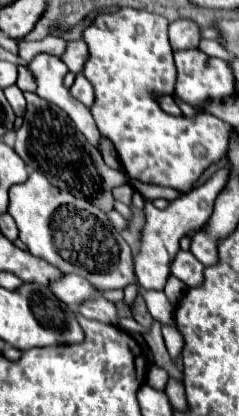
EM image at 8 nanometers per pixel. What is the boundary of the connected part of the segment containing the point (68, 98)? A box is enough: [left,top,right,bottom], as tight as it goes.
[28,54,102,146]

